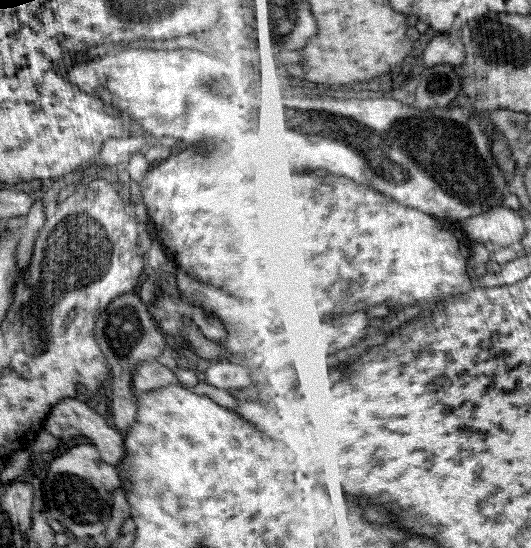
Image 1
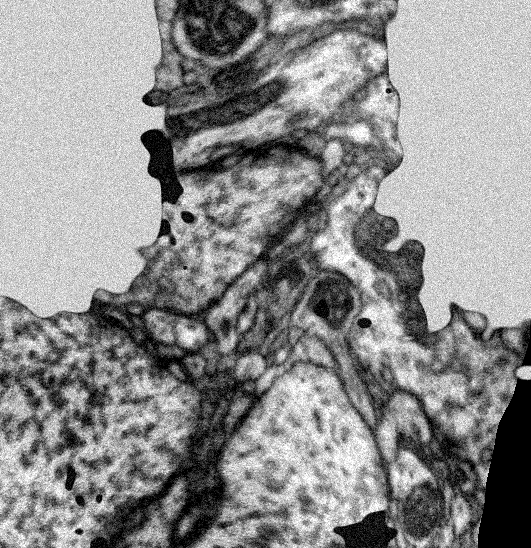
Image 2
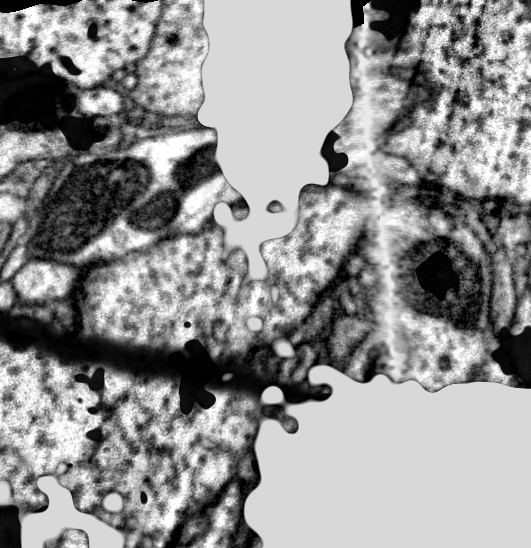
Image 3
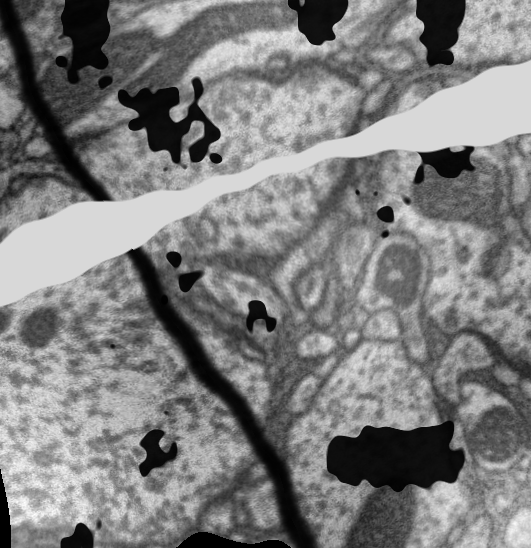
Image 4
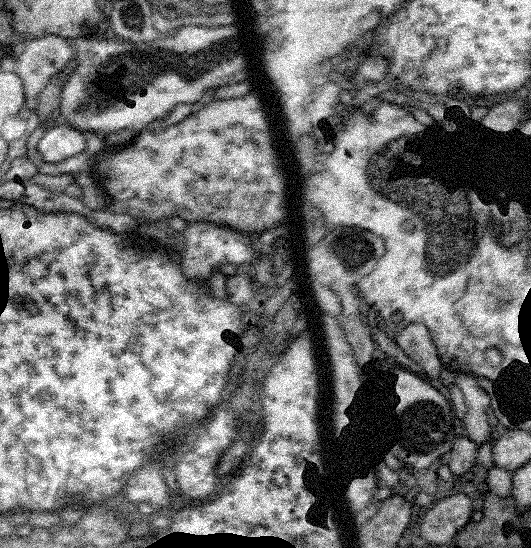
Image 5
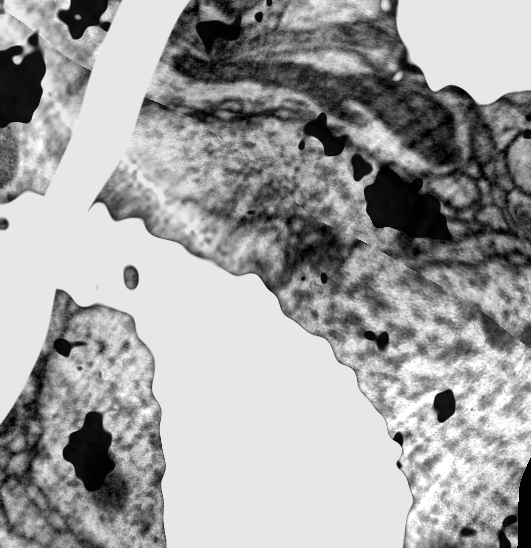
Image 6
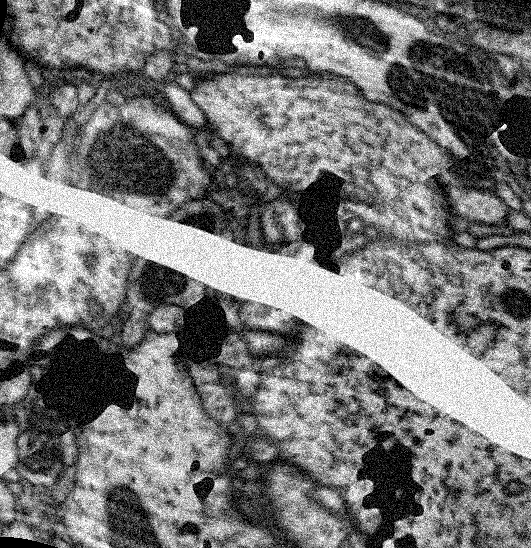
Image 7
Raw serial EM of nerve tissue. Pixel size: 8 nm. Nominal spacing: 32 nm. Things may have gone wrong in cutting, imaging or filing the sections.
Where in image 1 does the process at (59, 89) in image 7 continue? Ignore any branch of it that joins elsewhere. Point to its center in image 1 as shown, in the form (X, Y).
(6, 203)

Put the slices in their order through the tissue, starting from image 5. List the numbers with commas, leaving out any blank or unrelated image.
5, 6, 2, 1, 4, 3, 7

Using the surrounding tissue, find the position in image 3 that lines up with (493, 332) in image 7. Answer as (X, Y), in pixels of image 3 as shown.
(45, 365)

